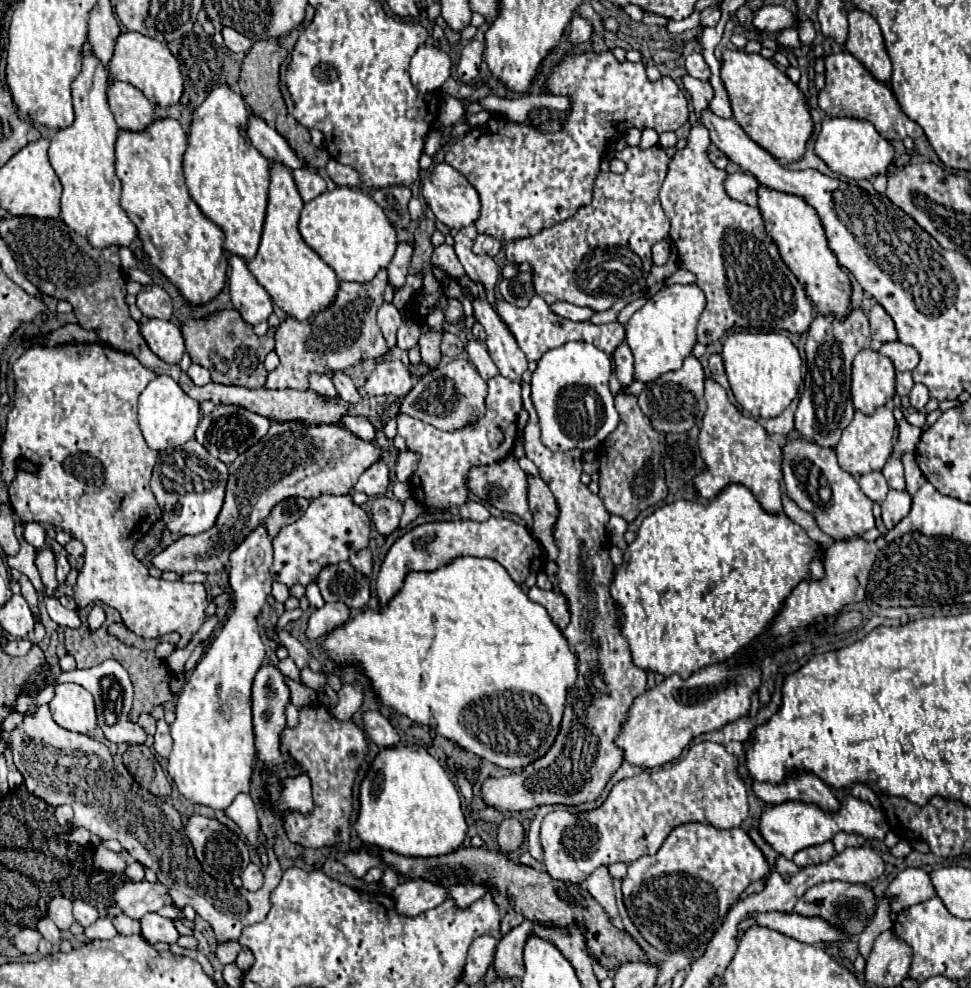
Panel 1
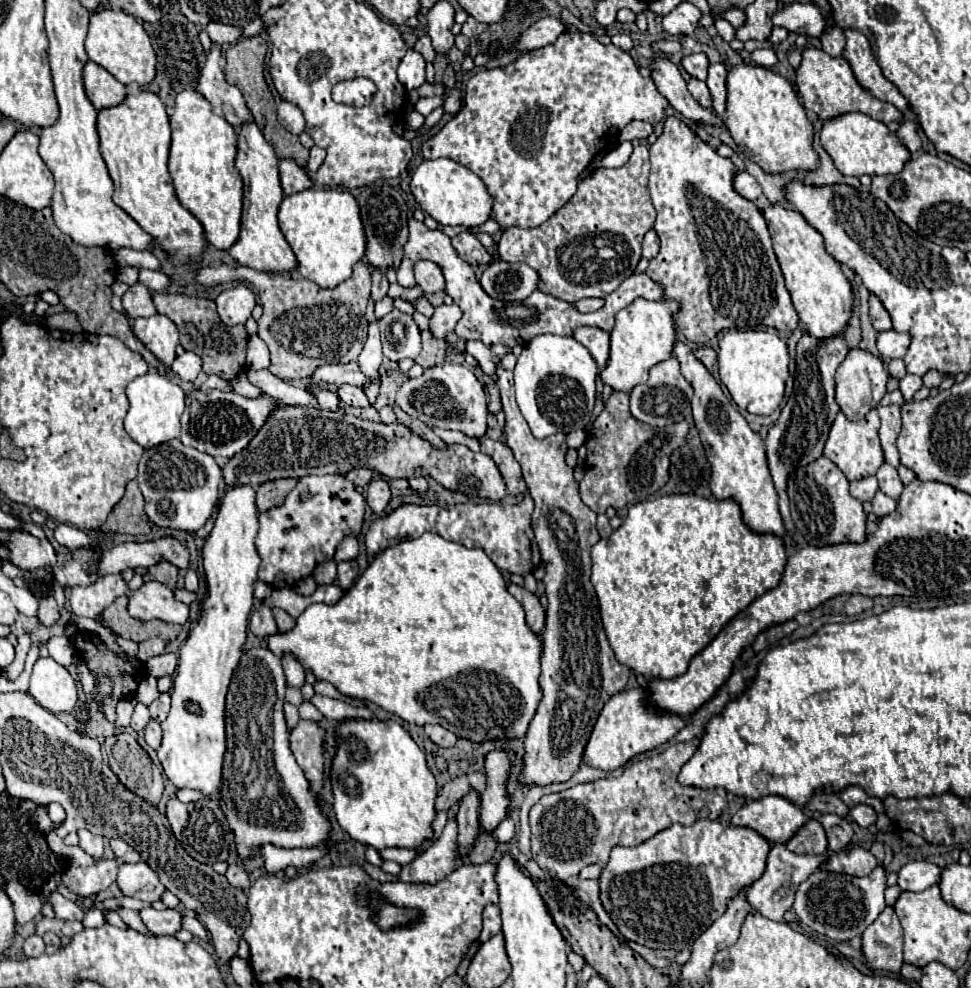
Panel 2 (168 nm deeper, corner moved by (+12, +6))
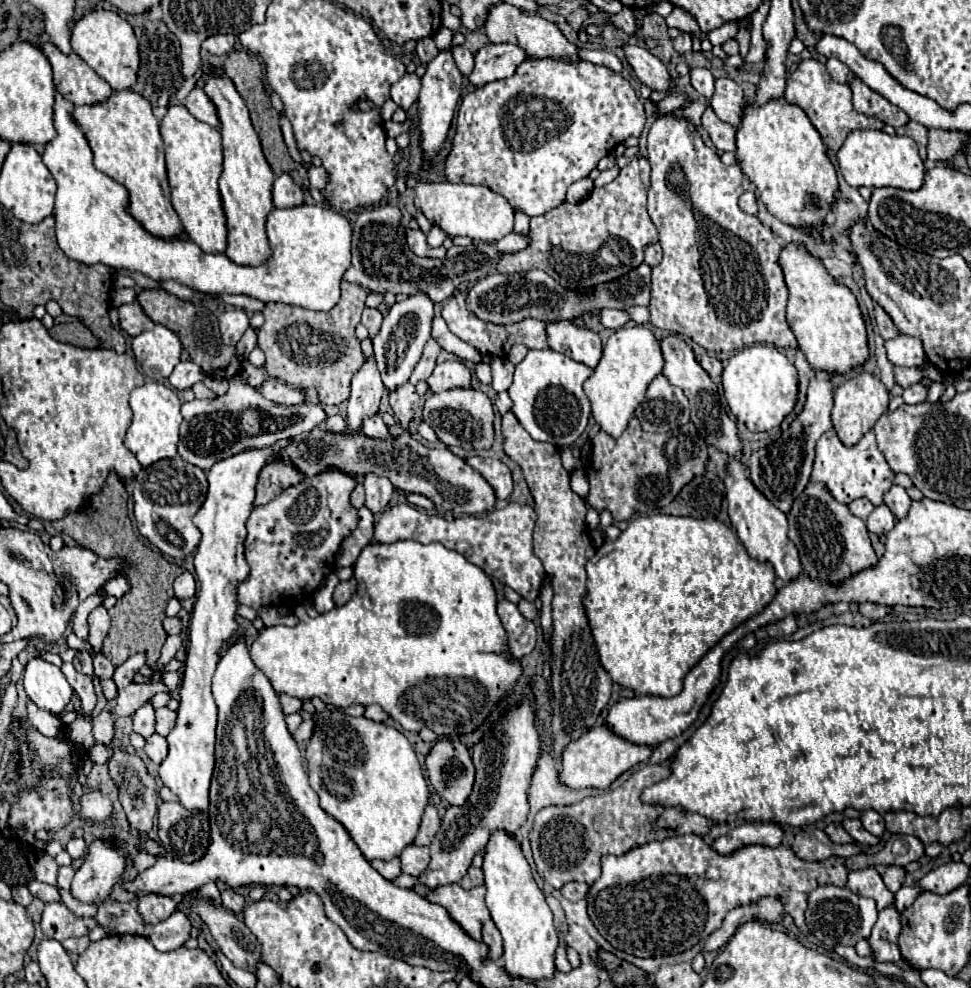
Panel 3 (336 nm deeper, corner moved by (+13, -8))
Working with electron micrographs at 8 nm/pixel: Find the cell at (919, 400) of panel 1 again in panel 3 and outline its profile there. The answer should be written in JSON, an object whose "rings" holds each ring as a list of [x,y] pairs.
{"rings":[[[913,384],[903,392],[903,400],[907,404],[919,404],[919,402],[925,402],[925,398],[927,398],[927,388],[923,384]]]}

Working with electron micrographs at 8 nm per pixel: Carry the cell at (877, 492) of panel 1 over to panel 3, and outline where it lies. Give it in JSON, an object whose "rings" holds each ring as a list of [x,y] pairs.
{"rings":[[[857,498],[857,500],[853,500],[853,502],[849,504],[851,514],[857,516],[857,518],[861,518],[861,520],[867,520],[867,516],[871,514],[873,508],[875,508],[875,506],[873,506],[867,498]]]}

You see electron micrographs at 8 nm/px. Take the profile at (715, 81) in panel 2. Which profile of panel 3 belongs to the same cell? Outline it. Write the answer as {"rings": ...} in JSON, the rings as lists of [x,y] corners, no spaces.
{"rings":[[[719,78],[715,82],[715,94],[711,98],[711,108],[723,122],[739,126],[745,104],[747,104],[745,94],[735,80]]]}

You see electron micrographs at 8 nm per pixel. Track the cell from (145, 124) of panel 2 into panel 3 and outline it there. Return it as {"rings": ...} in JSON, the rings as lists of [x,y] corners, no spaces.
{"rings":[[[129,88],[123,92],[113,92],[103,104],[75,106],[71,116],[83,130],[93,150],[95,168],[129,190],[129,214],[155,236],[179,236],[183,226],[171,206],[163,140],[159,134],[159,120],[151,112],[151,104]]]}

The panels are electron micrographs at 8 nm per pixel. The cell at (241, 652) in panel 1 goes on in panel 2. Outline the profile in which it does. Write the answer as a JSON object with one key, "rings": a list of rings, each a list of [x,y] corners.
{"rings":[[[240,486],[224,492],[216,524],[202,548],[208,598],[202,604],[202,616],[188,640],[180,648],[178,668],[172,686],[172,708],[162,722],[162,746],[158,760],[166,778],[176,788],[192,788],[204,794],[218,794],[222,782],[222,764],[226,750],[224,702],[234,668],[240,662],[246,642],[248,614],[254,600],[254,582],[260,566],[254,540],[258,534],[258,510],[254,490]]]}

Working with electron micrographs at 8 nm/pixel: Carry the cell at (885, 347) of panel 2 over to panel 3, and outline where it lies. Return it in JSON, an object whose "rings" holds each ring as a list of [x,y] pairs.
{"rings":[[[899,334],[897,338],[891,338],[885,342],[887,358],[895,366],[921,366],[927,362],[923,342],[915,336]]]}

